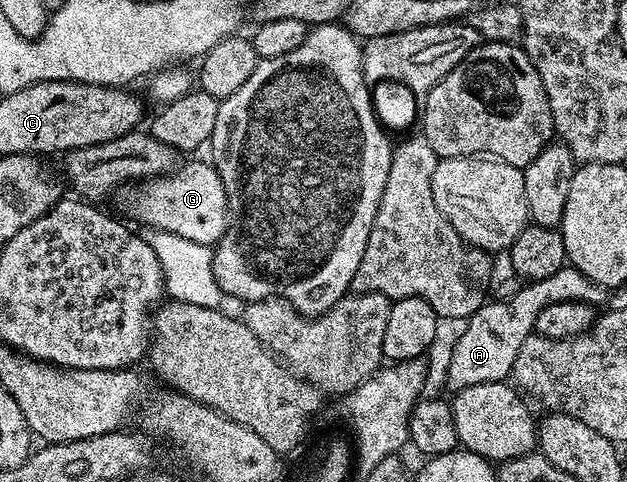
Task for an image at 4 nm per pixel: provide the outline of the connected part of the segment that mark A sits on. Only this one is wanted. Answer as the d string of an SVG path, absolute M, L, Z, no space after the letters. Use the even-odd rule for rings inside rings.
M567 264L552 276L544 276L544 280L527 281L516 296L488 300L471 318L465 319L463 326L466 327L454 342L450 363L446 366L447 388L450 392L457 392L464 388L472 388L472 384L507 381L516 364L516 352L520 352L520 344L524 344L524 340L528 340L534 333L536 316L540 316L540 312L544 312L548 304L586 302L598 308L601 307L606 294L607 287L596 284L596 280L588 280L584 272Z

